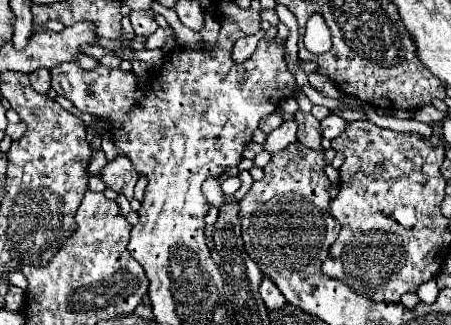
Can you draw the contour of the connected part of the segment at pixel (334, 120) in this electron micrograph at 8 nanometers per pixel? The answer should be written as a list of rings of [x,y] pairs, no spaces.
[[[331,113],[329,117],[325,117],[321,121],[321,133],[327,139],[335,139],[337,135],[341,135],[345,131],[345,127],[347,127],[347,121],[335,113]]]

